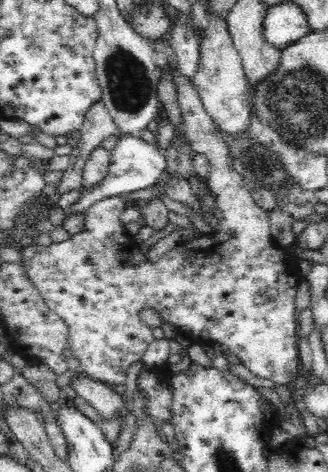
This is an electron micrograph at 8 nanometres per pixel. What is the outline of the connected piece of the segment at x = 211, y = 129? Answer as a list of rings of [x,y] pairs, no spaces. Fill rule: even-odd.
[[[157,40],[154,42],[154,49],[167,61],[165,68],[172,70],[186,138],[192,145],[192,150],[209,159],[208,186],[215,192],[216,208],[223,214],[223,218],[219,220],[219,230],[207,230],[199,238],[179,242],[157,262],[150,262],[146,254],[141,252],[139,244],[133,245],[133,240],[121,222],[121,215],[129,203],[122,195],[108,196],[94,202],[85,212],[82,232],[71,235],[69,240],[59,244],[41,247],[31,258],[27,276],[47,307],[69,325],[67,348],[73,351],[73,357],[81,363],[78,372],[92,380],[113,386],[126,381],[128,368],[144,356],[147,346],[155,339],[152,329],[139,319],[140,311],[148,308],[159,313],[162,320],[173,324],[182,340],[201,346],[216,342],[223,344],[229,353],[241,359],[242,364],[253,375],[286,385],[302,374],[297,348],[299,321],[294,315],[294,303],[298,284],[305,278],[300,274],[297,260],[275,244],[267,211],[254,201],[249,189],[243,185],[241,175],[233,169],[231,164],[234,158],[219,133],[218,124],[204,109],[191,78],[185,78],[178,72],[173,47]]]

